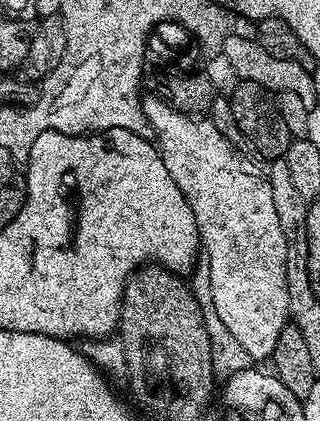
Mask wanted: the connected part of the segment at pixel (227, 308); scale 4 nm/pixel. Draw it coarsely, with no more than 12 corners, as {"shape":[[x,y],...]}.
{"shape":[[141,110],[250,362],[290,320],[266,174],[212,121]]}

